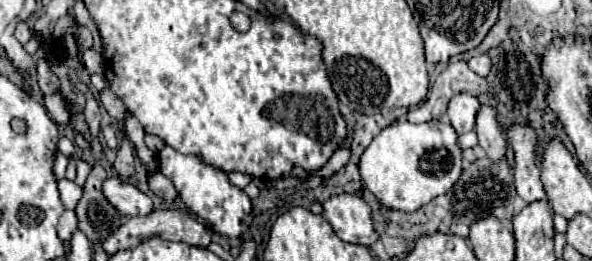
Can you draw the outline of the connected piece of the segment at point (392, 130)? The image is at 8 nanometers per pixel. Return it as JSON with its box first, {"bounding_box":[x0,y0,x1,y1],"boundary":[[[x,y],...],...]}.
{"bounding_box":[360,121,462,211],"boundary":[[[396,121],[382,129],[372,143],[366,147],[366,151],[360,157],[360,177],[368,191],[376,195],[382,209],[396,209],[396,211],[416,211],[422,205],[430,203],[434,197],[444,195],[452,185],[458,181],[462,173],[462,151],[456,145],[456,131],[442,121],[430,121],[430,123],[410,123],[410,121]]]}

